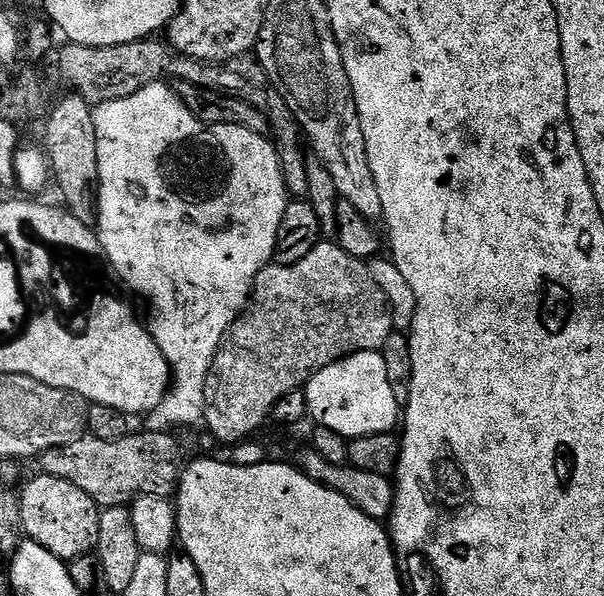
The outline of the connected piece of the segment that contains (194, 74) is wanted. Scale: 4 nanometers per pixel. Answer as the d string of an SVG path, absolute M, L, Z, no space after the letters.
M162 39L134 41L130 45L116 47L84 47L66 43L58 53L58 69L62 72L63 79L74 88L71 90L90 102L91 106L136 95L136 91L140 91L145 85L161 82L166 76L170 76L174 81L187 81L201 89L227 93L230 97L256 107L256 111L260 111L260 115L266 117L266 124L272 133L274 129L272 140L274 150L278 153L287 194L294 199L305 198L308 191L308 158L307 150L304 148L304 134L299 129L298 120L292 115L288 103L284 103L280 91L268 79L257 56L233 57L225 63L194 61L191 57L172 52L165 40L158 40Z

